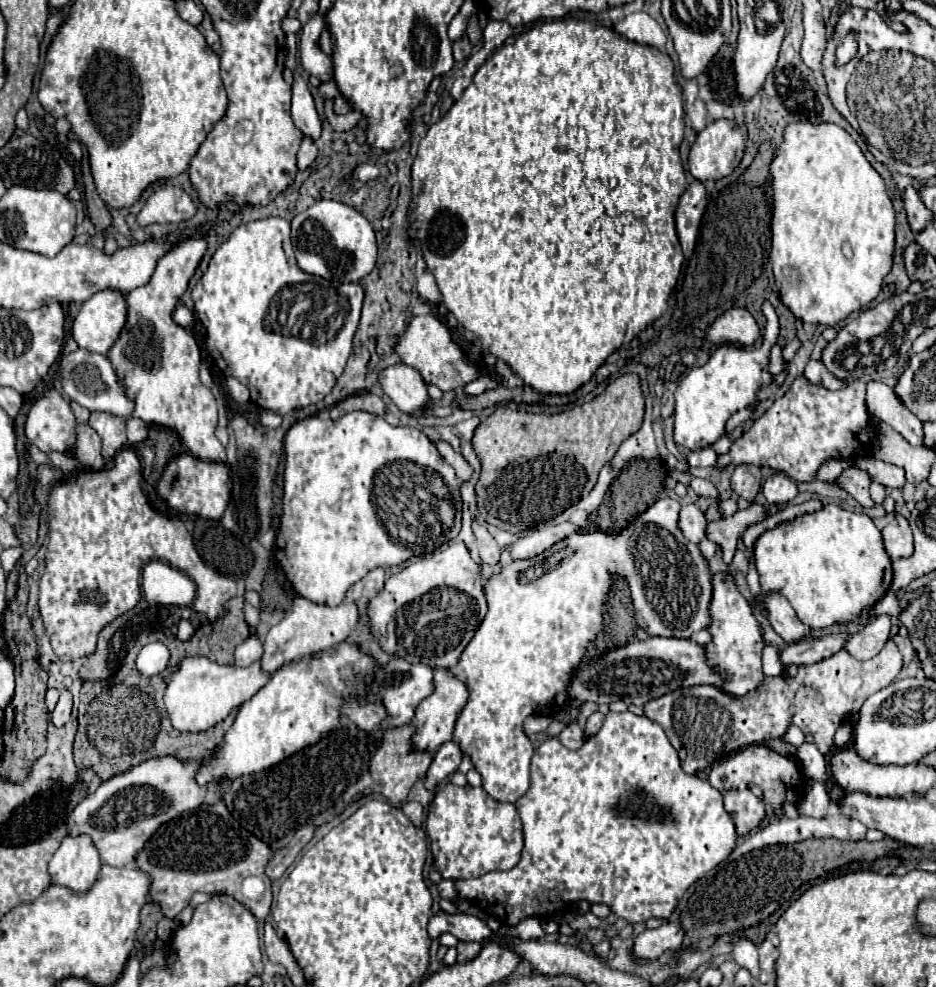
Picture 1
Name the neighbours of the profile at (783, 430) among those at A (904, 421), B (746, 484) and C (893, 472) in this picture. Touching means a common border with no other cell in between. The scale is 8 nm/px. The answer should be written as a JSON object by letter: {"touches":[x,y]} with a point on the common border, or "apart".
{"A":{"touches":[865,397]},"B":{"touches":[749,464]},"C":{"touches":[860,457]}}

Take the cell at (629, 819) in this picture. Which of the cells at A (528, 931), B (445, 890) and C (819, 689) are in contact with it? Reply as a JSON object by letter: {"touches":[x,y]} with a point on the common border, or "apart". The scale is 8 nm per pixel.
{"A":{"touches":[521,921]},"B":{"touches":[456,891]},"C":{"touches":[670,743]}}

